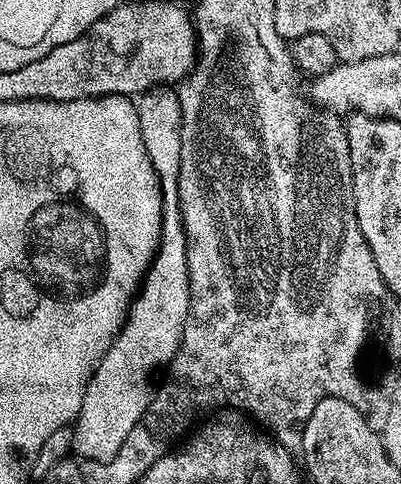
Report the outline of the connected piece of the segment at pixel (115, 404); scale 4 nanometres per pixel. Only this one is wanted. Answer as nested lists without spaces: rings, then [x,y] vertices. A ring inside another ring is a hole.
[[[157,86],[148,89],[139,97],[136,104],[136,113],[140,119],[140,129],[142,130],[142,142],[146,146],[146,154],[150,158],[150,162],[154,166],[157,177],[160,182],[160,198],[162,201],[162,211],[160,214],[160,245],[156,247],[156,256],[152,259],[148,266],[147,272],[144,273],[144,279],[132,301],[128,306],[128,314],[124,317],[124,325],[121,326],[119,332],[116,333],[116,339],[112,341],[104,350],[104,355],[100,357],[98,363],[95,365],[94,371],[88,377],[88,385],[86,386],[86,394],[82,398],[82,410],[76,416],[74,421],[74,432],[78,440],[78,448],[80,444],[81,457],[84,460],[93,460],[94,462],[110,462],[110,458],[114,458],[118,454],[118,450],[122,450],[122,442],[126,442],[126,434],[130,434],[130,430],[134,430],[134,426],[138,426],[138,422],[145,410],[147,410],[152,397],[154,395],[154,382],[152,384],[152,372],[156,371],[158,367],[161,368],[176,357],[176,351],[180,348],[180,339],[184,333],[184,325],[188,321],[188,307],[190,306],[190,290],[188,289],[188,263],[186,262],[186,234],[184,233],[184,223],[182,222],[182,214],[180,213],[180,199],[178,198],[178,182],[176,175],[180,173],[180,163],[182,162],[182,106],[180,105],[179,95],[171,87]]]

